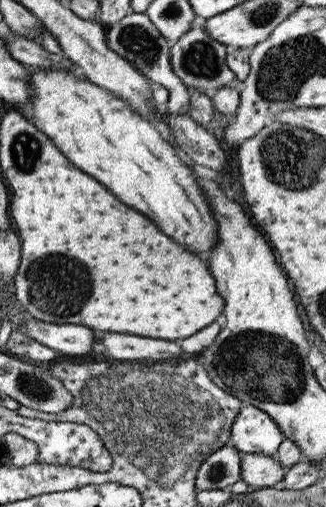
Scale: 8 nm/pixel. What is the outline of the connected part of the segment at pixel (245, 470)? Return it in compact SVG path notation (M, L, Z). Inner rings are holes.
M248 453L240 457L240 477L251 489L272 487L284 473L274 457L264 453Z

